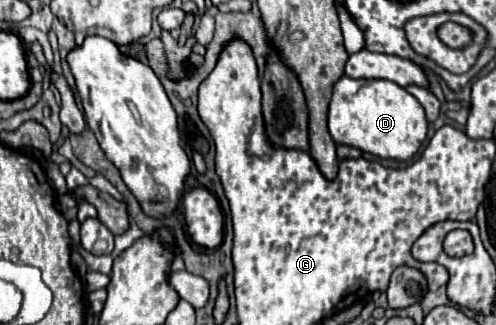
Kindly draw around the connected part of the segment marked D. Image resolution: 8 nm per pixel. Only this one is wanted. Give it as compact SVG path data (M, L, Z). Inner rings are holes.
M340 77L330 99L328 129L336 145L350 145L382 159L408 161L426 139L428 120L418 99L388 79Z

